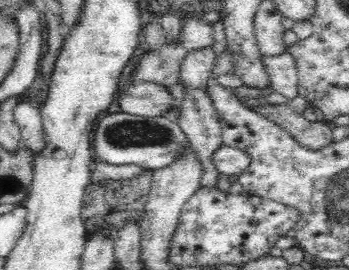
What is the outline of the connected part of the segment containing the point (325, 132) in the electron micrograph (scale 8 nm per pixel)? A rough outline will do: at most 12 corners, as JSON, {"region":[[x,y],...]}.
{"region":[[289,104],[242,105],[282,127],[300,146],[333,140],[331,123],[305,120]]}

